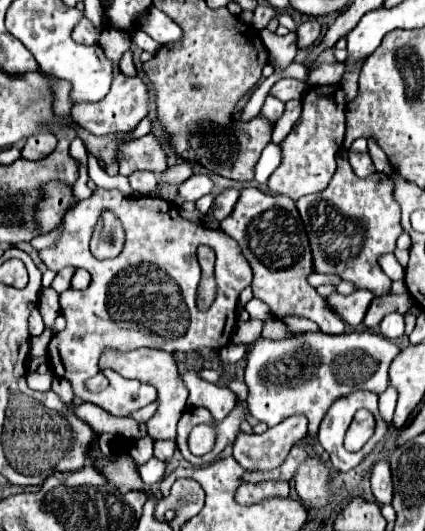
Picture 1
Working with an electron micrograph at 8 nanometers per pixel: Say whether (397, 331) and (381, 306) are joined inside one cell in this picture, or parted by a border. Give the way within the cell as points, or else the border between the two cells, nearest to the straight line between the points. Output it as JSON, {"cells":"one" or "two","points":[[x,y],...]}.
{"cells":"two","points":[[378,331],[382,319],[385,319],[389,314],[397,313],[404,315]]}

